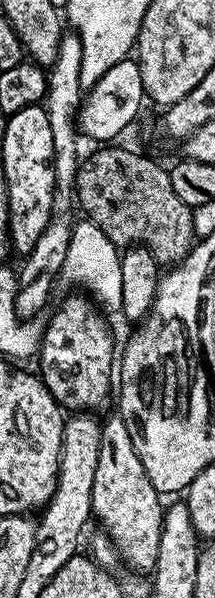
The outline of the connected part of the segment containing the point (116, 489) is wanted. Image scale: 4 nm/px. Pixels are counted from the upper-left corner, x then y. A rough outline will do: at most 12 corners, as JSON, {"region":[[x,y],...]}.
{"region":[[118,415],[101,424],[91,512],[120,562],[157,563],[164,502]]}

